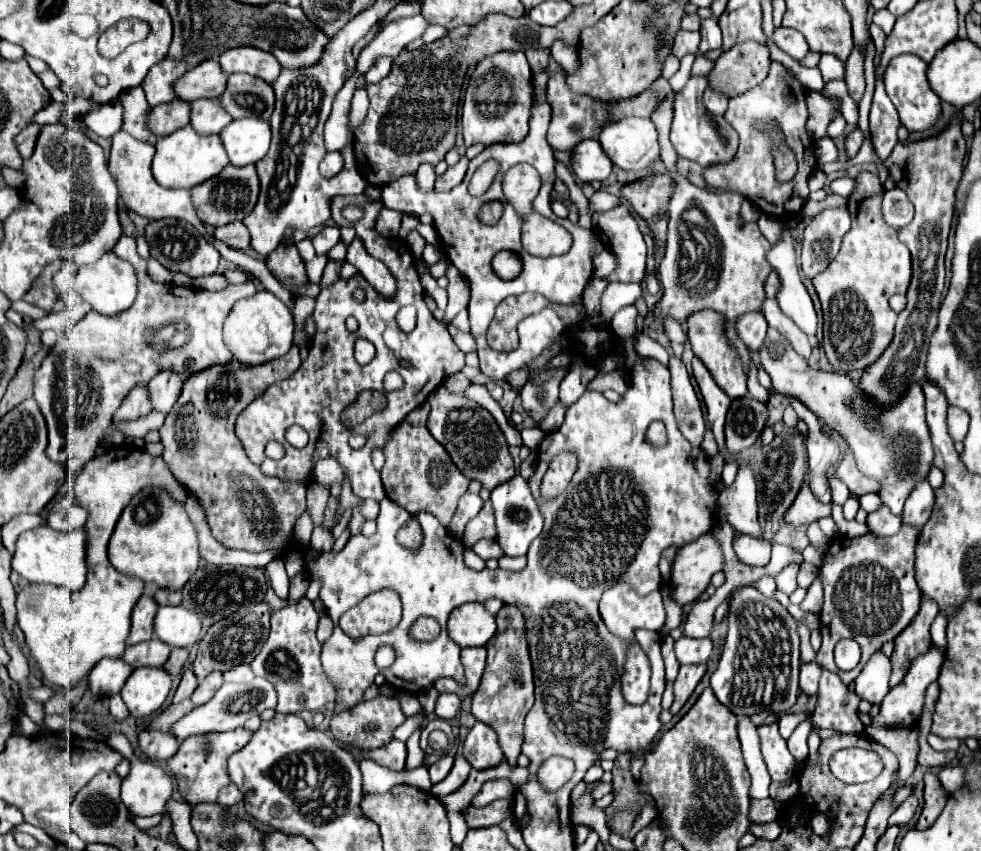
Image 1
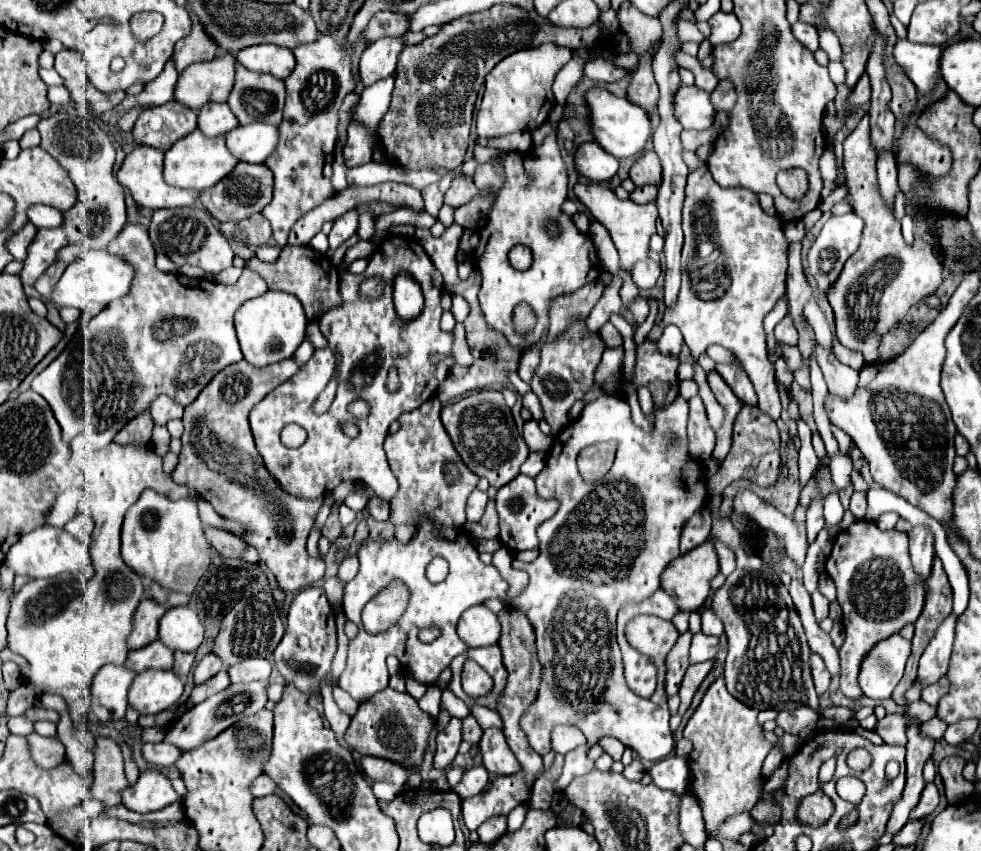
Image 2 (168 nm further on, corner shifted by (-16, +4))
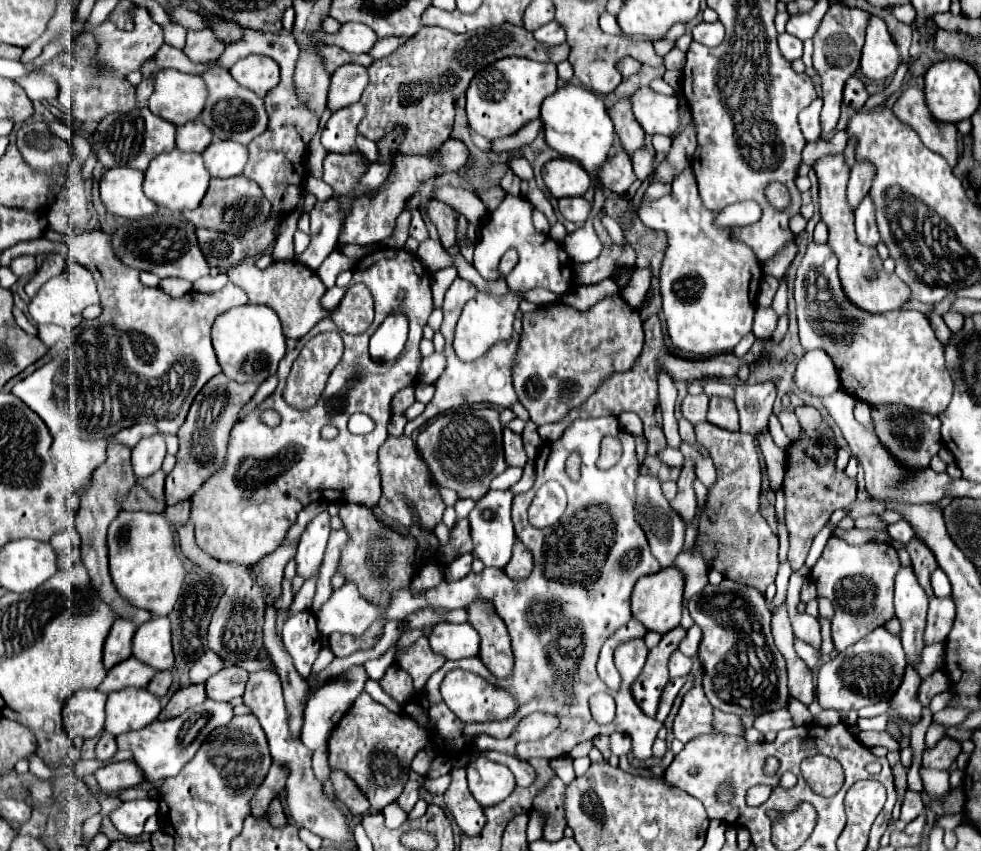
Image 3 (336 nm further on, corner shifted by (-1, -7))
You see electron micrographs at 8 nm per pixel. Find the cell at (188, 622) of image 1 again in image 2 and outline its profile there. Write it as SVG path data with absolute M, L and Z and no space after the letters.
M188 605L170 607L158 627L158 639L172 651L196 651L204 639L204 625Z

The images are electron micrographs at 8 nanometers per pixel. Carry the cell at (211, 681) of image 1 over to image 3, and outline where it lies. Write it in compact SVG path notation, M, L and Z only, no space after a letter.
M191 684L191 686L185 686L181 690L177 690L169 704L161 710L159 714L159 720L169 720L169 718L175 718L179 714L183 714L185 710L205 702L207 696L205 696L205 684Z

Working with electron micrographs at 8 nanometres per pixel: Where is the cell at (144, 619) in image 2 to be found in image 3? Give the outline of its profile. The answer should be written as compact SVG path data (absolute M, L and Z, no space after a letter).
M117 618L113 622L113 628L111 628L109 638L105 640L105 648L103 648L103 664L107 670L131 656L131 644L133 644L135 630L137 630L137 626L125 618Z

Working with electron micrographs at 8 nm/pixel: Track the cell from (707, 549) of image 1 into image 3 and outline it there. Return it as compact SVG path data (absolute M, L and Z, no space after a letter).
M669 566L665 570L659 570L657 574L649 574L637 580L631 594L631 612L635 620L645 624L647 630L655 630L661 634L677 628L683 612L683 588L685 588L685 574L675 566Z

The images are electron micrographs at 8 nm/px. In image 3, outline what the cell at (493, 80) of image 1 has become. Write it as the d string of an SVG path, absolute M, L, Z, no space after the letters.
M503 58L477 72L467 90L467 122L473 132L499 140L515 134L529 120L539 116L539 108L547 96L557 90L557 68L553 64L529 58Z

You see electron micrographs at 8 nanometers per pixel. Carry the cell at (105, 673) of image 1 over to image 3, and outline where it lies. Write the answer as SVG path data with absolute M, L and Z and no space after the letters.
M93 688L77 690L63 708L65 730L79 738L95 738L105 728L107 694Z

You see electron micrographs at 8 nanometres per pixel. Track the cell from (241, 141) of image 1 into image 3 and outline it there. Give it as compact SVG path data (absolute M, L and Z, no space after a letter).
M233 140L213 142L203 152L205 168L213 178L231 178L243 174L247 158L249 158L247 146L237 144Z

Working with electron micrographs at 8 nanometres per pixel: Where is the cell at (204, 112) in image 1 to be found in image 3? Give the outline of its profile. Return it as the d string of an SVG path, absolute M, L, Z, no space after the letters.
M201 118L177 126L177 148L183 152L203 152L213 142L213 132L201 124Z

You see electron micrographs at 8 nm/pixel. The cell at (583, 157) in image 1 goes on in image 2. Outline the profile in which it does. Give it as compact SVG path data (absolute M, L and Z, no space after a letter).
M592 141L592 143L578 145L578 149L574 153L574 167L582 177L586 177L594 183L600 183L600 181L608 181L616 175L618 159L604 153L600 149L600 145L594 145L594 141Z

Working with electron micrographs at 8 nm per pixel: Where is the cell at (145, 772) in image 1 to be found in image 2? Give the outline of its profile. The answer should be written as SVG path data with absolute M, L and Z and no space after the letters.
M158 771L142 773L138 783L134 787L126 787L120 793L120 797L122 797L122 803L136 813L152 813L180 799L170 779Z

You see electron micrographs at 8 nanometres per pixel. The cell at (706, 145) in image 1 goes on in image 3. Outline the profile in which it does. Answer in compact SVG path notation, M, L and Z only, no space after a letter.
M649 86L639 88L633 96L633 114L647 134L673 136L679 128L679 102L675 96L657 94Z

